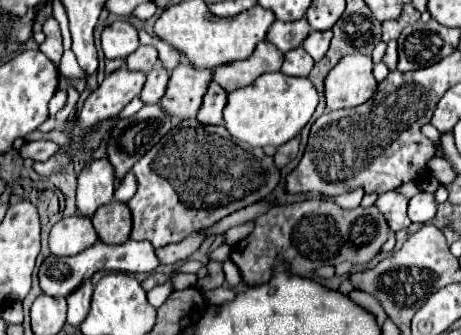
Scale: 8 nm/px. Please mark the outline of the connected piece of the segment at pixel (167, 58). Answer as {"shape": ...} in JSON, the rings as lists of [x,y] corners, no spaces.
{"shape":[[[141,26],[139,28],[139,42],[141,44],[151,44],[151,46],[155,46],[157,50],[159,50],[159,60],[163,62],[163,66],[171,72],[177,64],[179,64],[179,52],[175,52],[175,48],[171,46],[171,44],[167,44],[165,40],[161,40],[161,38],[155,38],[155,36],[149,36],[147,32],[145,32],[145,28]]]}

